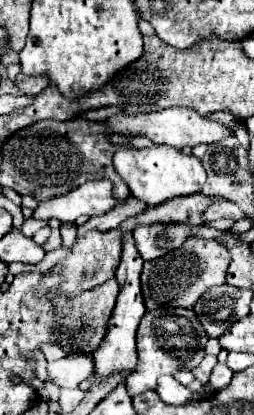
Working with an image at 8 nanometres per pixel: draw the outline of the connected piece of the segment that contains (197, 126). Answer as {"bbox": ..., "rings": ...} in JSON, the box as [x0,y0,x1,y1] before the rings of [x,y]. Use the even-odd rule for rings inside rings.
{"bbox":[108,108,232,150],"rings":[[[168,108],[162,112],[136,114],[136,116],[112,116],[112,118],[108,118],[108,126],[114,132],[132,132],[136,136],[148,136],[156,144],[168,144],[178,150],[182,150],[186,146],[194,148],[198,144],[212,144],[212,142],[218,142],[232,134],[232,130],[226,128],[224,124],[208,120],[208,118],[200,116],[198,112],[192,112],[190,108]]]}

